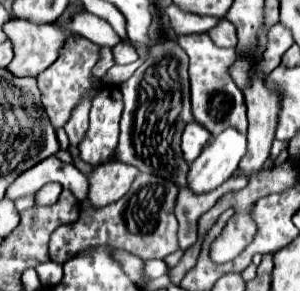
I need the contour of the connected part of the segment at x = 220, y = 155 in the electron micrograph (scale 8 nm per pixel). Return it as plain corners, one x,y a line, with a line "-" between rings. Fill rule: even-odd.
227,127
223,133
213,137
211,143
191,163
187,177
189,189
195,193
213,191
237,171
245,153
247,135
235,127

